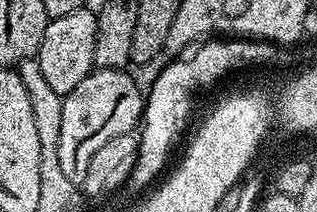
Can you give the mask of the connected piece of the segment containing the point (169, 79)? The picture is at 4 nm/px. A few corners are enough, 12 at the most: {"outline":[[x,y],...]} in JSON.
{"outline":[[202,42],[147,91],[127,189],[144,194],[166,172],[193,89],[243,67],[271,65],[274,42]]}

